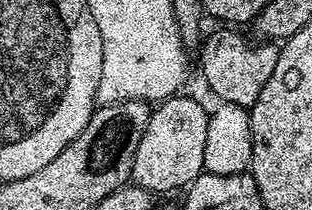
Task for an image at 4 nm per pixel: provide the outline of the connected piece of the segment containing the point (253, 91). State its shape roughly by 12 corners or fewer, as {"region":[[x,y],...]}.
{"region":[[235,28],[206,35],[199,66],[219,102],[250,107],[279,46]]}

